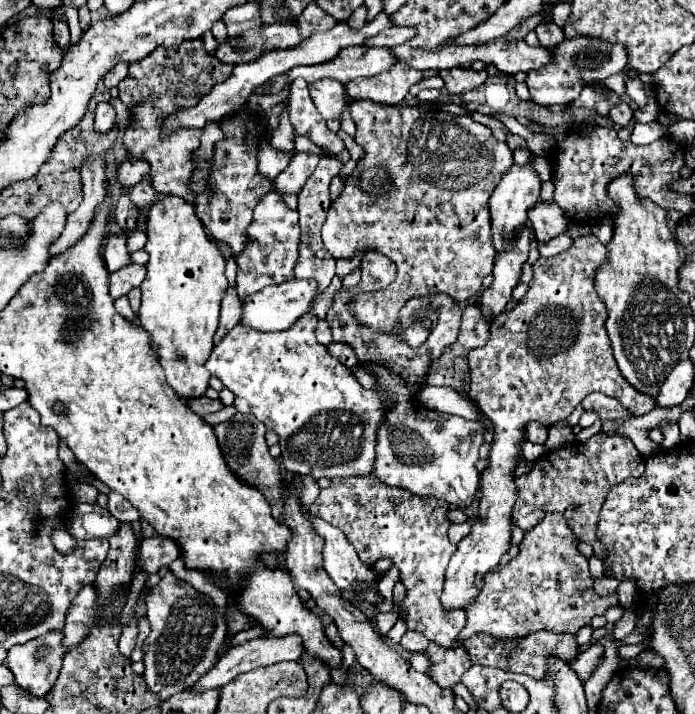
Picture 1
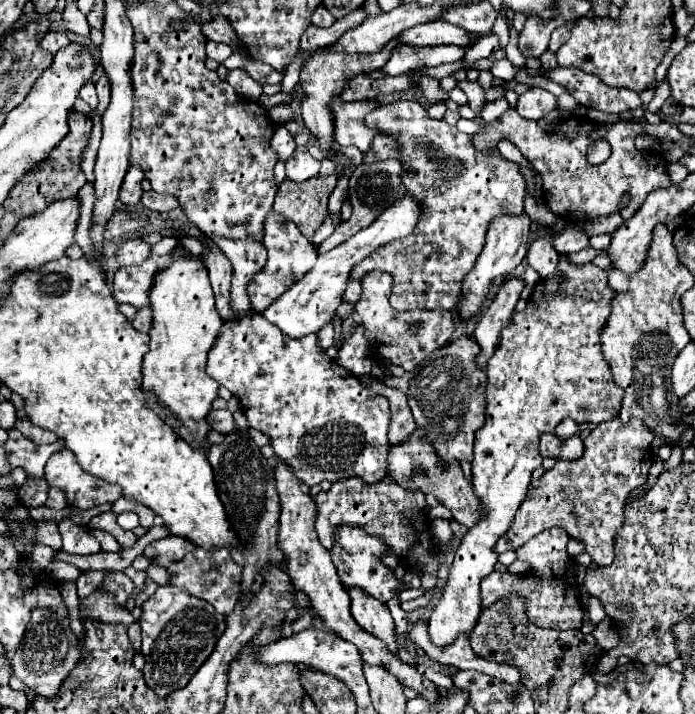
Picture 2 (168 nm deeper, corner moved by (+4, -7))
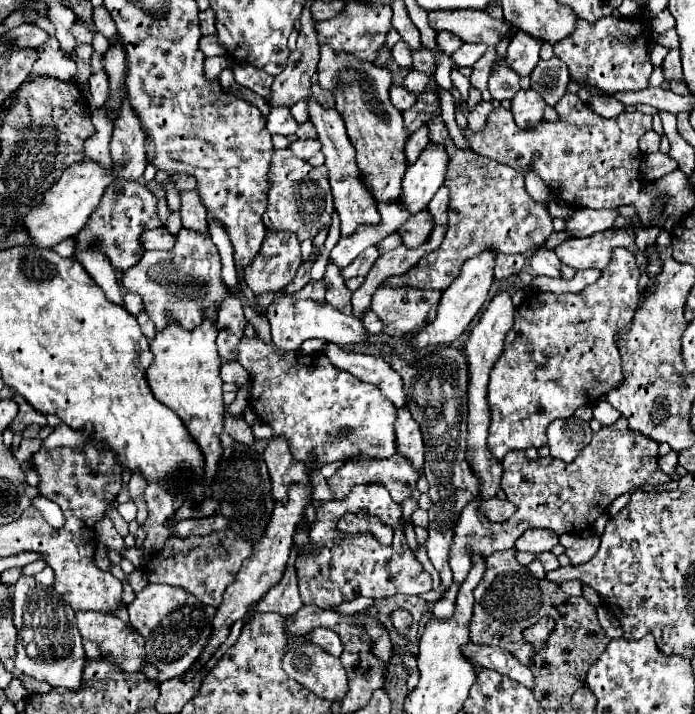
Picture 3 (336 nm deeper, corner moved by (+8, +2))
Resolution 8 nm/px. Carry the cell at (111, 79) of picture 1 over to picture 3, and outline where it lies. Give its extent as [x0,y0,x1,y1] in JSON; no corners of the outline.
[90,71,108,111]

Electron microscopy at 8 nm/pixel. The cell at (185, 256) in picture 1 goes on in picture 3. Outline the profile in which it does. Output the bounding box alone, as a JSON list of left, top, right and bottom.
[146,317,222,483]

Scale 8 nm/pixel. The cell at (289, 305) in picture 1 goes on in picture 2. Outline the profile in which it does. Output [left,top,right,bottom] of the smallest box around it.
[262,192,422,338]

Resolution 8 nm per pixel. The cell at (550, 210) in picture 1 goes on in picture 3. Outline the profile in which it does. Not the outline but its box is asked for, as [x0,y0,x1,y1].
[528,249,560,277]

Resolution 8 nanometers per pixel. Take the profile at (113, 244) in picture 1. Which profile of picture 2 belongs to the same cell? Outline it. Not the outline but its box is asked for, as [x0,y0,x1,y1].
[118,238,150,266]

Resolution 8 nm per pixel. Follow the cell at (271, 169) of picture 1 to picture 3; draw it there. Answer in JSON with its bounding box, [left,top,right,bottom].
[266,107,298,137]

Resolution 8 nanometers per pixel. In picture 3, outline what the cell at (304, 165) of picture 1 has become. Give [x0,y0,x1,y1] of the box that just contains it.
[290,139,320,161]

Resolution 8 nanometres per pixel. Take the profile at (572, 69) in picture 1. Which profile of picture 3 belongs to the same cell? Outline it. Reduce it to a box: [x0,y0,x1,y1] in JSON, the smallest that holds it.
[512,89,546,129]

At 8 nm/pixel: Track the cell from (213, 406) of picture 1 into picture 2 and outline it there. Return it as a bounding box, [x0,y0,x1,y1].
[208,410,238,436]

